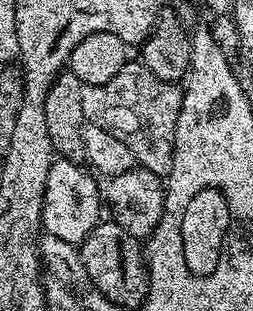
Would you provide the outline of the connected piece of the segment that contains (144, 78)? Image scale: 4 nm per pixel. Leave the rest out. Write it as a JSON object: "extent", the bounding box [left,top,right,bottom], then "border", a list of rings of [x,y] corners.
{"extent":[82,61,184,177],"border":[[[130,61],[121,71],[114,73],[106,85],[90,85],[82,93],[82,111],[85,120],[98,129],[106,129],[106,133],[114,133],[118,141],[126,141],[126,147],[134,153],[136,163],[145,167],[150,173],[167,177],[174,161],[176,145],[176,126],[180,111],[184,108],[184,93],[177,84],[156,77],[140,61]]]}

